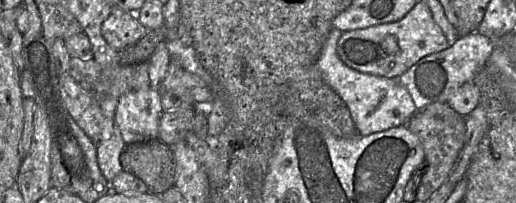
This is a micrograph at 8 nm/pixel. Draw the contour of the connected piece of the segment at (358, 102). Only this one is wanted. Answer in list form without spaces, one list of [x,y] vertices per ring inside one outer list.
[[[333,27],[318,58],[317,68],[327,84],[348,107],[357,131],[360,135],[366,136],[407,125],[418,112],[408,90],[398,79],[363,73],[347,66],[337,53],[337,44],[342,33],[343,31]]]

